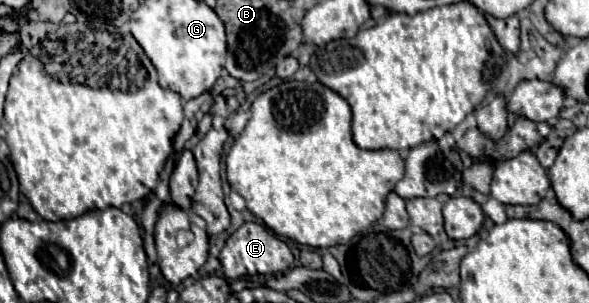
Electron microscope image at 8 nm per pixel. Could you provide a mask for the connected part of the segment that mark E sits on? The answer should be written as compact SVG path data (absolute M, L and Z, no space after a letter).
M245 222L231 238L227 239L223 249L233 250L221 251L219 255L224 277L229 280L236 280L244 275L281 274L293 266L293 254L289 246L257 222Z

